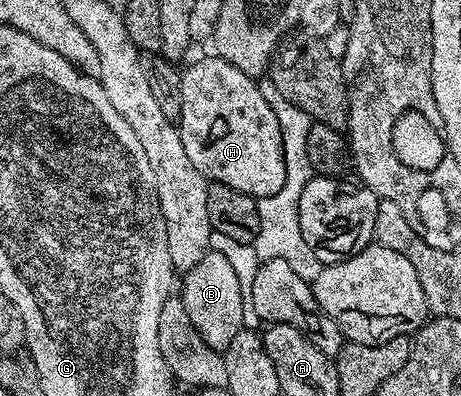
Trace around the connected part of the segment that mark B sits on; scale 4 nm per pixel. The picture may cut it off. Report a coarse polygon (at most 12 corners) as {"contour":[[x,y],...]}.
{"contour":[[211,250],[178,295],[206,346],[223,353],[245,327],[242,286]]}

